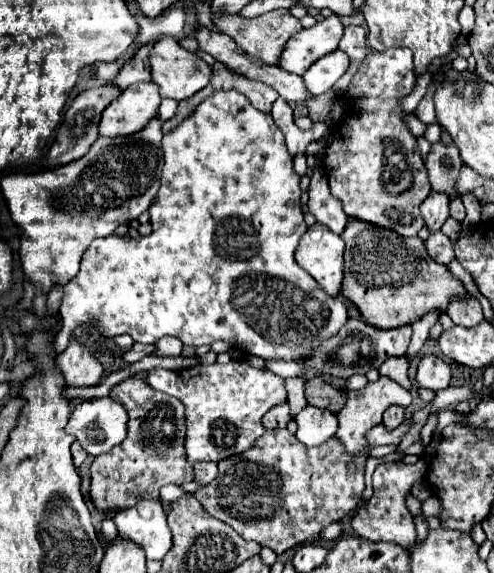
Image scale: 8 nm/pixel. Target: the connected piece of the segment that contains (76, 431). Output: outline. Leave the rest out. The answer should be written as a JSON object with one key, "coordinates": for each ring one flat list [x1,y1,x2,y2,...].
{"coordinates":[[100,397,74,407,66,433,72,433,88,455,98,457,124,441,126,423,126,409,110,397]]}

